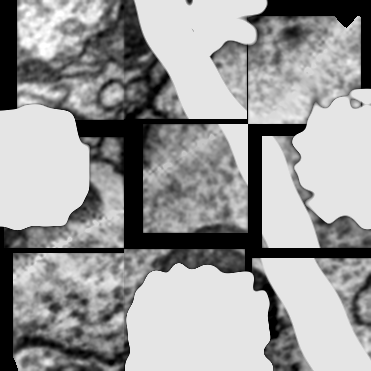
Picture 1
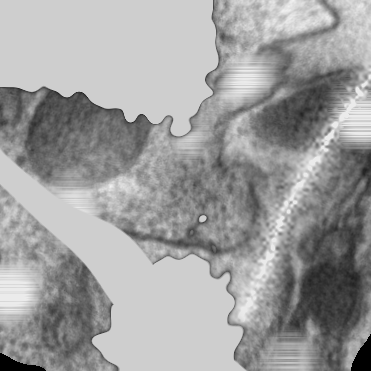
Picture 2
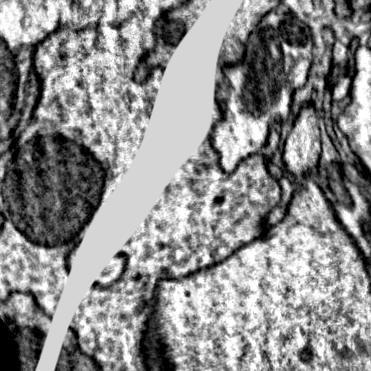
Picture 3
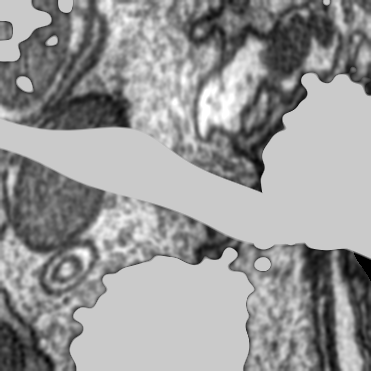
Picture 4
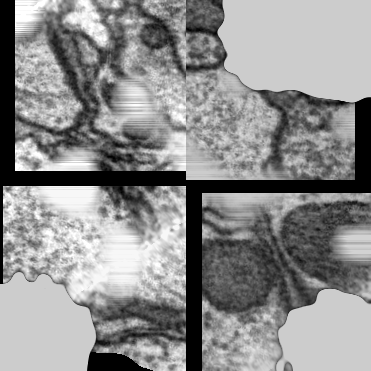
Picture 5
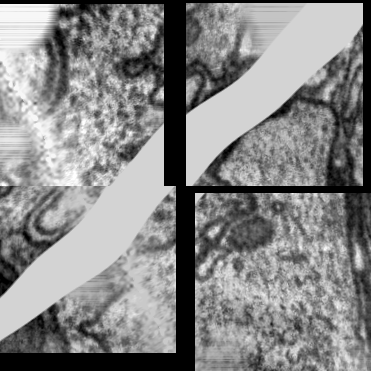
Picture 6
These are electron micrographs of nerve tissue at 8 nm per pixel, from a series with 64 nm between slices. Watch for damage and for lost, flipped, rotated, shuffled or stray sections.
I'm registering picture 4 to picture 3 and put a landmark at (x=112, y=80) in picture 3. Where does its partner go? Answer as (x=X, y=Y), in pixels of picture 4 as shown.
(x=170, y=27)

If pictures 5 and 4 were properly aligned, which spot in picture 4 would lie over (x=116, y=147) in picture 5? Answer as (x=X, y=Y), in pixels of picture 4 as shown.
(x=341, y=46)

